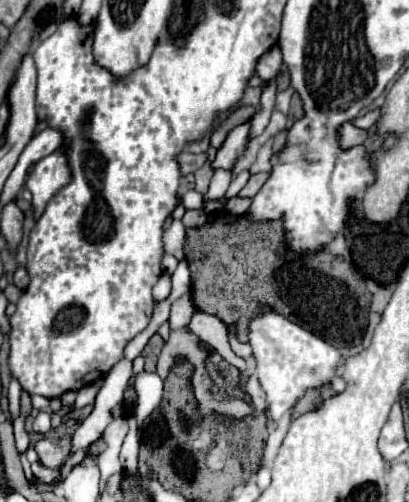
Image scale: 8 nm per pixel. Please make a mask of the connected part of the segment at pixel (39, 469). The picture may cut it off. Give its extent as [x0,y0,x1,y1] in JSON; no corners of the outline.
[32,462,62,486]

